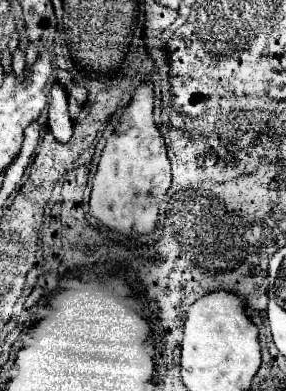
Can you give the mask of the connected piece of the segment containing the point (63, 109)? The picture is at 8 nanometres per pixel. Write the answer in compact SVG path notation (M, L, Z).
M55 83L51 89L51 101L49 101L49 119L47 125L51 133L57 137L57 141L67 143L71 139L73 121L69 117L69 103L67 103L67 91L61 83Z

